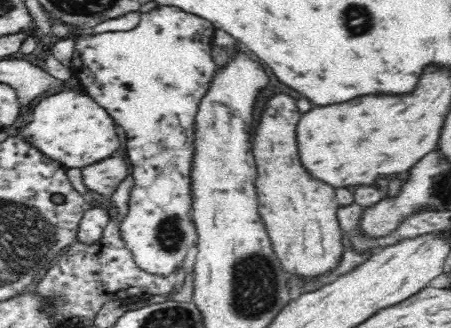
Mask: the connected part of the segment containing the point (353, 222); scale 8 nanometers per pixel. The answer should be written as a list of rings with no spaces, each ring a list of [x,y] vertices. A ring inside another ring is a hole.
[[[355,200],[351,204],[347,204],[347,206],[339,206],[337,208],[337,220],[342,228],[342,232],[346,234],[348,242],[352,244],[355,250],[371,250],[371,248],[376,248],[377,246],[382,248],[393,245],[398,241],[398,238],[395,236],[386,236],[373,241],[373,239],[367,239],[365,235],[361,235],[361,231],[359,231],[361,212],[363,212],[363,207],[357,204]]]

